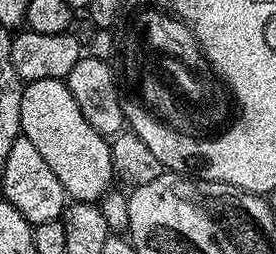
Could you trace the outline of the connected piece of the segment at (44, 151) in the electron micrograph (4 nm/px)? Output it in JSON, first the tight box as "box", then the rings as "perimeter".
{"box":[20,79,116,203],"perimeter":[[[40,79],[29,82],[23,88],[20,99],[20,123],[21,136],[32,139],[44,163],[52,167],[52,175],[60,179],[67,198],[94,203],[106,196],[111,188],[110,180],[113,182],[116,177],[110,141],[97,133],[88,119],[84,119],[65,80]]]}

